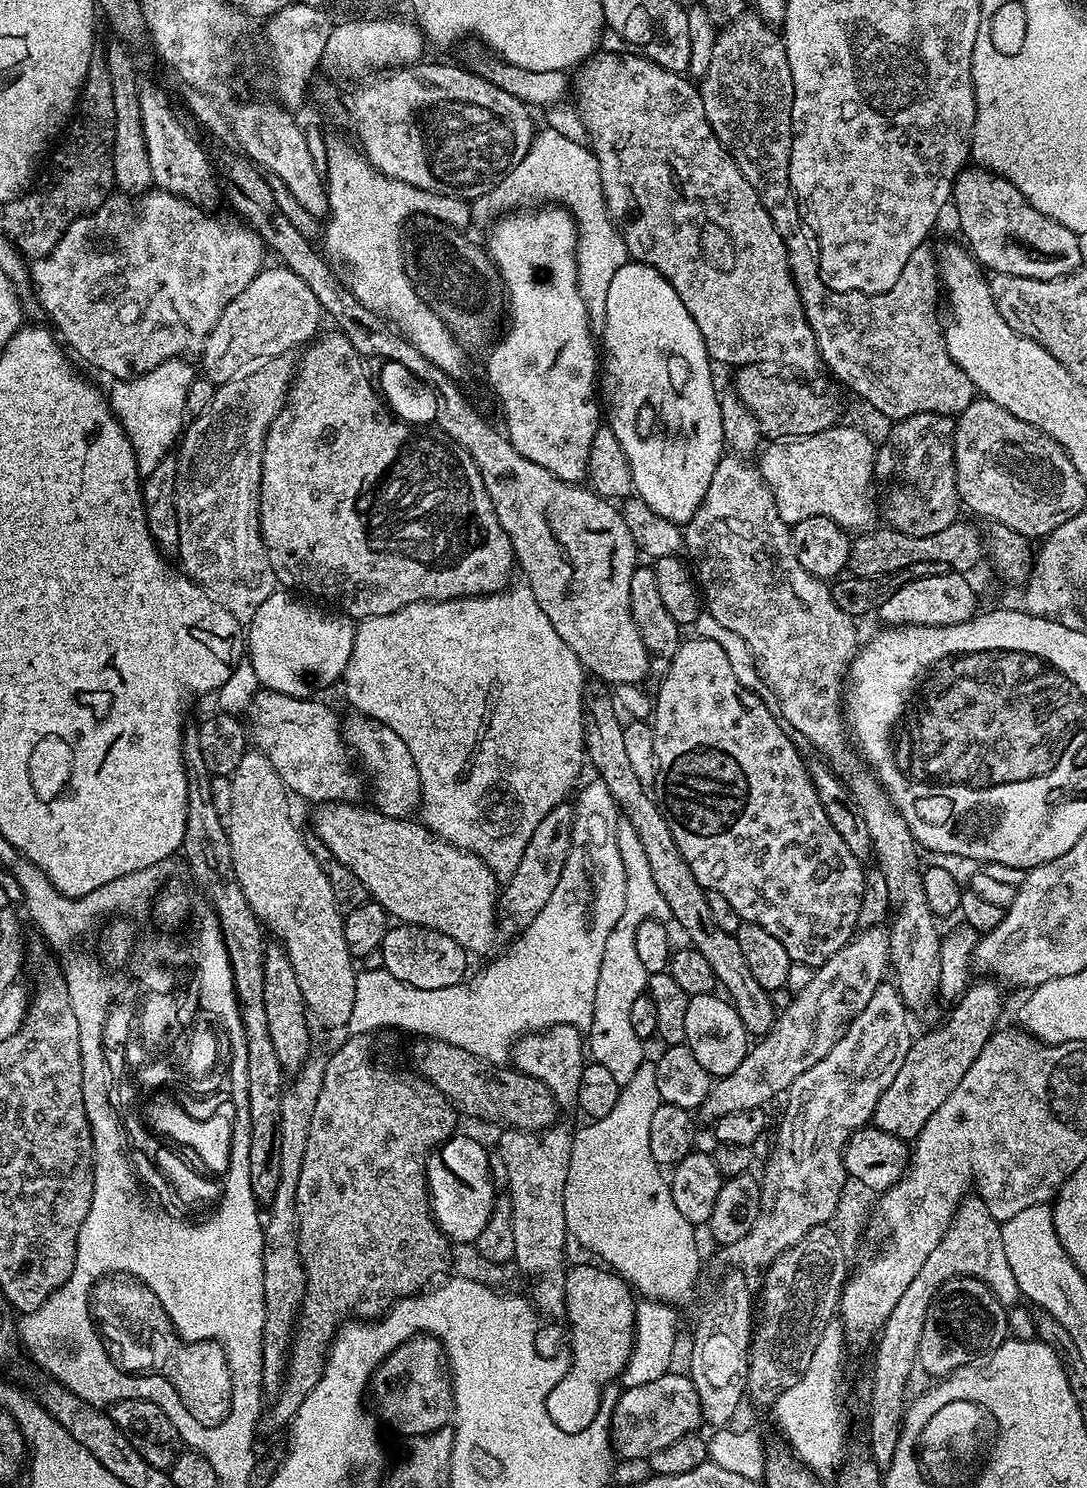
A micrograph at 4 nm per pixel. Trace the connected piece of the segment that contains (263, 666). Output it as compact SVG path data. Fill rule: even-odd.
M277 590L258 606L254 618L246 624L246 660L252 663L252 672L260 683L261 689L294 698L308 698L319 688L328 688L343 677L350 662L350 650L354 650L356 624L353 617L344 615L339 610L329 610L319 603L307 604L307 599L288 590Z

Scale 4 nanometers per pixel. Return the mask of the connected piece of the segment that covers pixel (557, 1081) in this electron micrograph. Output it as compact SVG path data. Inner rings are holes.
M555 1024L552 1028L539 1032L529 1032L512 1045L510 1060L515 1071L523 1072L525 1076L533 1076L535 1080L544 1083L561 1109L576 1108L578 1078L582 1078L586 1063L586 1040L581 1029L569 1024Z

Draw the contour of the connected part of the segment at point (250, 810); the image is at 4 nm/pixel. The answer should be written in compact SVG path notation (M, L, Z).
M259 750L245 752L242 762L238 762L230 779L234 798L226 813L226 827L238 886L242 886L242 894L246 894L246 902L250 902L250 910L254 910L261 925L271 935L273 932L277 941L283 943L290 958L290 966L294 966L294 974L298 974L298 986L302 986L304 1007L315 1019L317 1016L322 1023L329 1024L332 1028L339 1024L340 1027L347 1025L350 1010L354 1010L357 969L352 968L354 957L346 946L344 918L340 907L334 902L334 890L330 890L324 864L316 861L315 854L304 845L304 836L292 821L292 808L288 805L290 793L278 770L270 766L270 758L266 758Z

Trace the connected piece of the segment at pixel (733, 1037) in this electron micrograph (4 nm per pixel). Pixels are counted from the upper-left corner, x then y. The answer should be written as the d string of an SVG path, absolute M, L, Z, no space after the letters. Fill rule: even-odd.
M707 992L689 997L685 1027L685 1044L694 1054L694 1058L701 1063L702 1068L714 1078L732 1074L749 1052L750 1034L745 1030L731 1001L717 993Z

